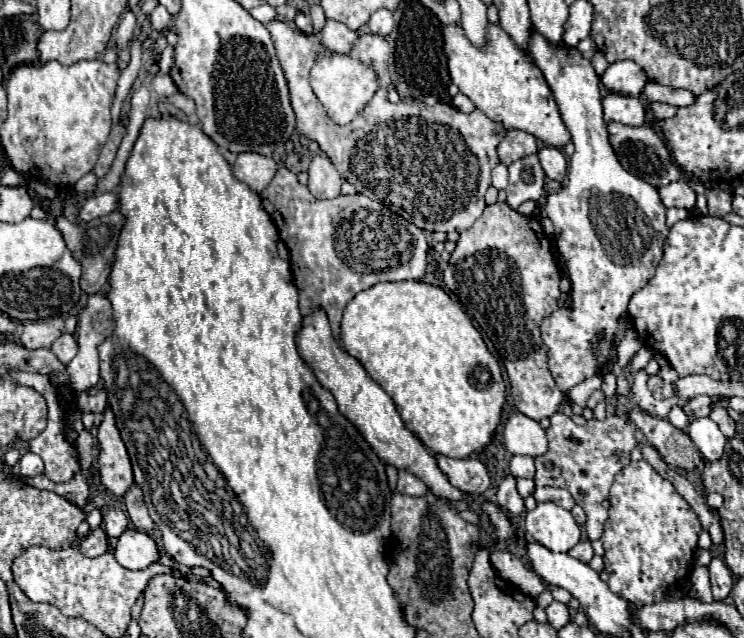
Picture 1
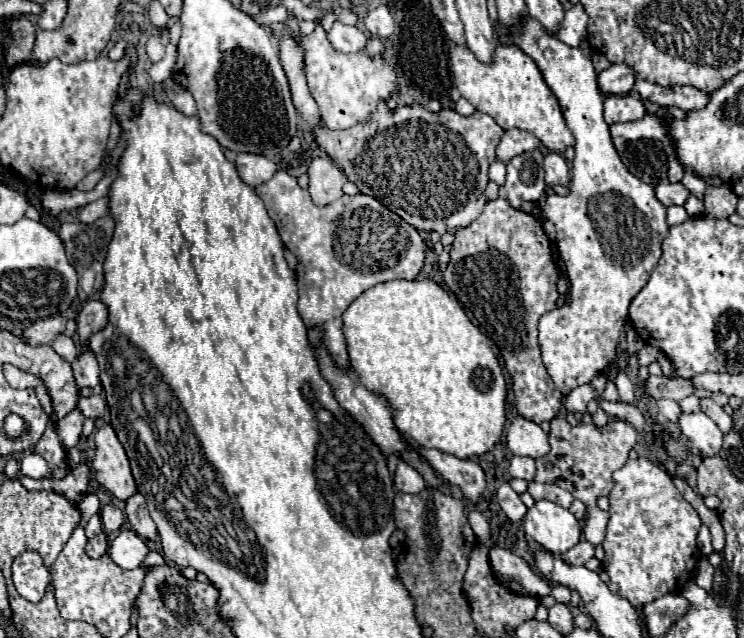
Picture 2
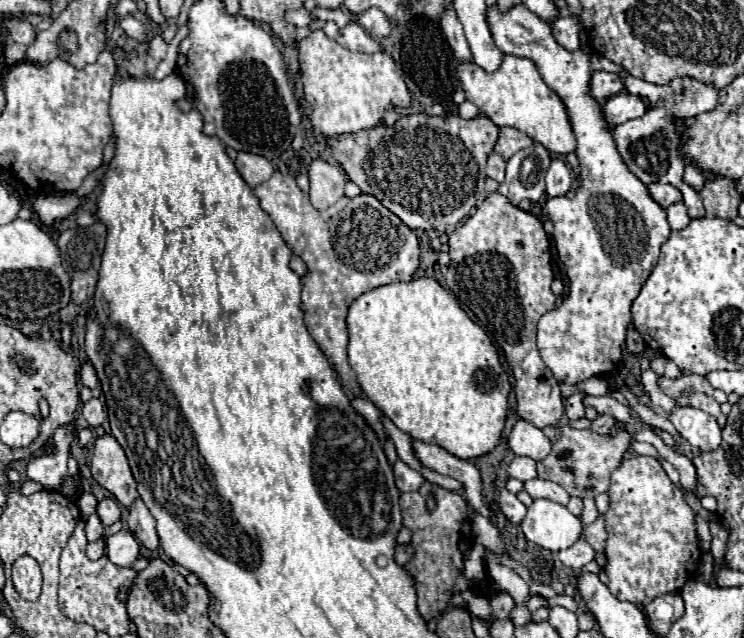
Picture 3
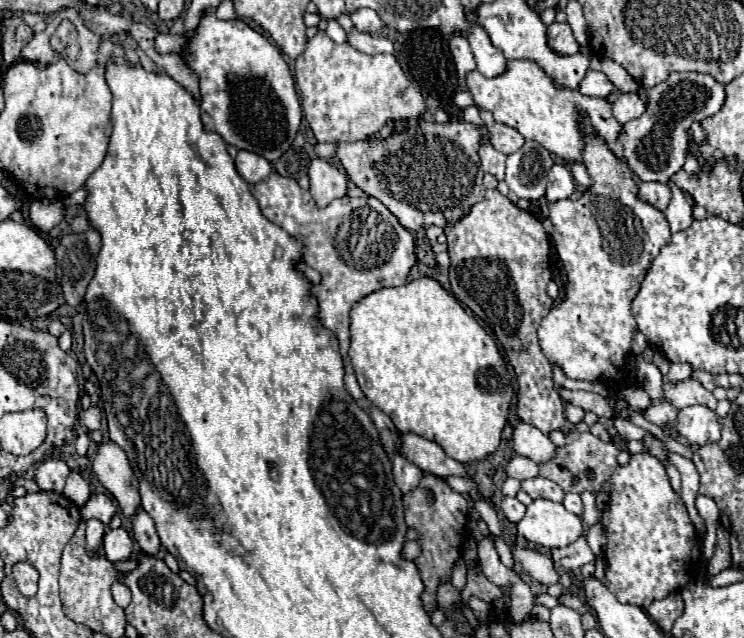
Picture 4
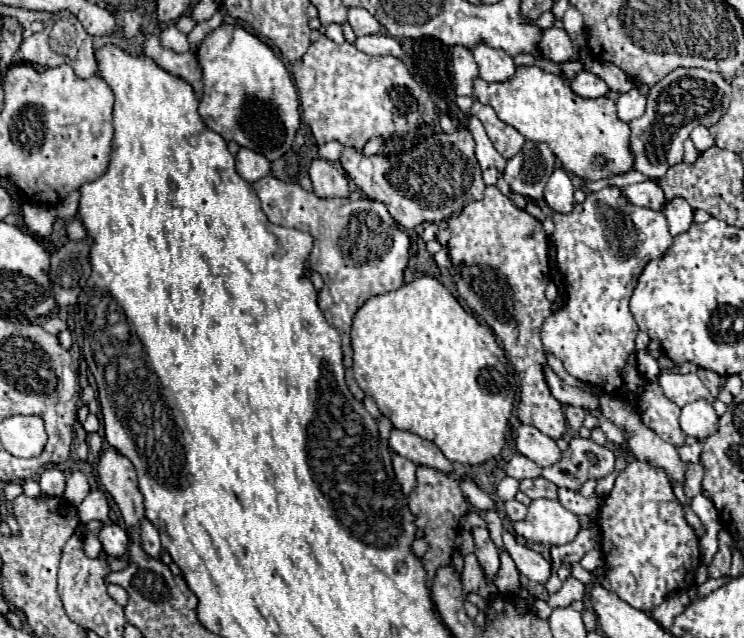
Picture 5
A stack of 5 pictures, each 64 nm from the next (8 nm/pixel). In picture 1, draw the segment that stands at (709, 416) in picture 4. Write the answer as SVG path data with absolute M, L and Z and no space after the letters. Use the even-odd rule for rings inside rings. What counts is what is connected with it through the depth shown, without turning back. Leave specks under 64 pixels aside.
M700 418L690 424L688 434L696 442L696 446L704 454L704 458L708 458L710 462L720 460L720 456L724 454L726 436L720 432L716 422L712 422L710 418Z

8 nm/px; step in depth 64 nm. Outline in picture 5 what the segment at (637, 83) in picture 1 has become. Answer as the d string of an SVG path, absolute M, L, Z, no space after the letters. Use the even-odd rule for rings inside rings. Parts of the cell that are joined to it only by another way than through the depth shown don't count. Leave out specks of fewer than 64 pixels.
M584 70L570 86L578 96L584 96L584 98L598 98L598 96L606 96L610 92L608 84L600 76L592 74L590 70Z

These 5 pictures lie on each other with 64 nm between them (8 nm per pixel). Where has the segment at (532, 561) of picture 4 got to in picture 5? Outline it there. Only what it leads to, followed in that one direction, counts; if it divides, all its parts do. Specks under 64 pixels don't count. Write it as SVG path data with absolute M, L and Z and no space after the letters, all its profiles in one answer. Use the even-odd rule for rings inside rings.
M504 532L504 548L510 552L510 556L516 562L516 568L520 570L520 574L524 574L532 582L540 582L540 584L548 582L548 578L552 574L552 566L542 554L530 550L526 546L520 546L514 540L514 536L508 534L508 532Z

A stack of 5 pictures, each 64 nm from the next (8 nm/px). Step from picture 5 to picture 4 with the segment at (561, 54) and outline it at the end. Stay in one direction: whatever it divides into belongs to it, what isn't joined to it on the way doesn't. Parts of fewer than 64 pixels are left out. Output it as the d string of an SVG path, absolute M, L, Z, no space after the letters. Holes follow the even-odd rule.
M568 22L550 24L548 26L548 42L552 44L552 48L556 48L556 52L564 52L564 54L578 52L578 42L576 42Z

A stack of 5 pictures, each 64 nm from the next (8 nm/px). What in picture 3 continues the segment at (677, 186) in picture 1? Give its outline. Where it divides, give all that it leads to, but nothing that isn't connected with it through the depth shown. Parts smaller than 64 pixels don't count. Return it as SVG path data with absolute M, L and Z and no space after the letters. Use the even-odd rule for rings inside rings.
M656 182L656 184L650 184L648 190L650 190L652 198L654 198L662 208L668 208L670 204L682 200L682 192L680 192L676 186L672 186L672 184Z

